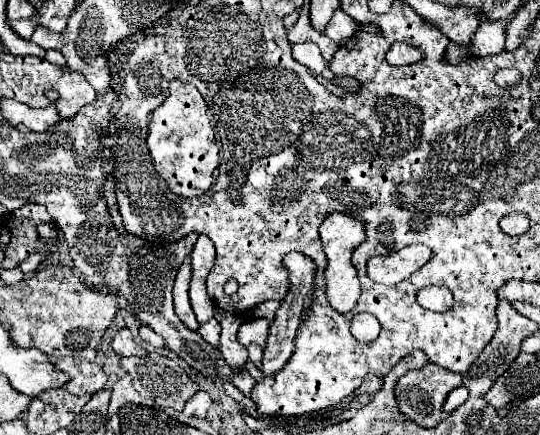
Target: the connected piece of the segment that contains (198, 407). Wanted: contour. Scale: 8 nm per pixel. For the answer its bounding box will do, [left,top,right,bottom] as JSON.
[183,391,211,417]

